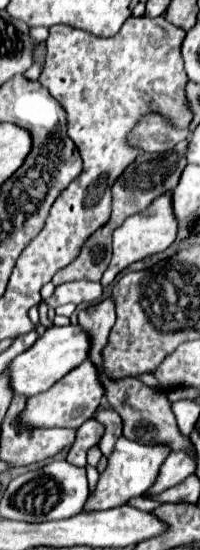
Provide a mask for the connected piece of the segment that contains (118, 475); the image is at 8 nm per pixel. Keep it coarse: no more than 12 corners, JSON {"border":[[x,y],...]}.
{"border":[[119,437],[83,511],[143,495],[169,455]]}

